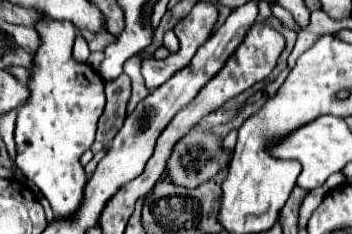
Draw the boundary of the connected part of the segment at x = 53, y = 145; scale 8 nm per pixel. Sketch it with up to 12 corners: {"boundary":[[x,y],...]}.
{"boundary":[[36,22],[16,164],[52,204],[80,206],[104,78],[72,58],[76,26]]}

